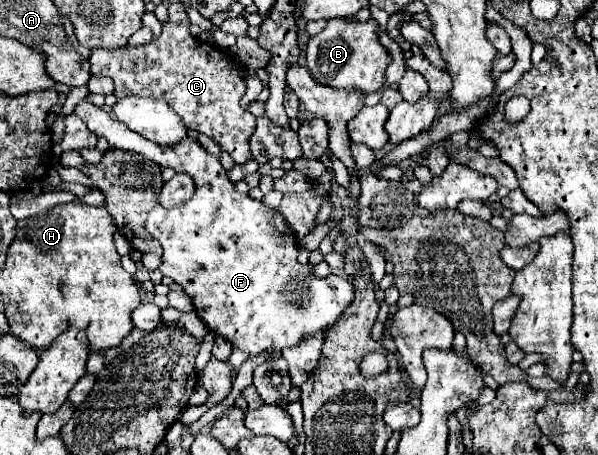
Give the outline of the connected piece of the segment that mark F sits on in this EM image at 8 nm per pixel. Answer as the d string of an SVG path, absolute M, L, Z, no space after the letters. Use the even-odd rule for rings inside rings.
M81 101L75 107L75 113L85 121L89 131L93 131L97 137L105 137L111 147L123 151L137 151L161 167L173 167L177 173L193 177L197 187L195 199L189 199L181 207L173 209L155 205L145 221L145 229L163 247L163 261L159 271L185 289L185 293L193 299L197 315L207 323L207 327L215 335L223 337L235 349L241 349L251 357L267 351L267 359L277 359L281 357L281 351L285 347L295 347L297 343L305 341L307 337L319 331L329 331L329 327L333 327L333 323L337 323L337 319L345 313L345 309L353 301L353 287L349 285L347 277L317 277L313 273L315 265L299 263L297 237L289 229L285 217L279 211L267 207L265 203L239 193L235 189L235 183L229 179L229 173L223 169L219 157L203 149L203 145L197 139L185 137L181 143L175 143L173 147L157 147L157 143L149 143L149 139L129 131L129 127L113 119L107 111L87 101Z

